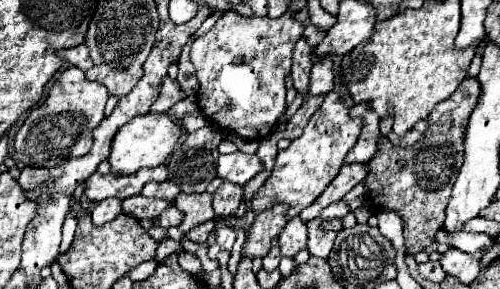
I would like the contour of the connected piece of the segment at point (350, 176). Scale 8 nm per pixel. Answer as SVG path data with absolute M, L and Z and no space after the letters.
M349 163L349 165L345 165L343 171L331 181L331 187L327 187L327 191L323 191L323 195L319 199L315 199L315 203L311 203L307 209L303 209L299 217L305 223L315 219L315 217L319 217L319 213L327 205L343 199L357 183L361 183L367 177L367 173L369 173L369 165L367 163Z

